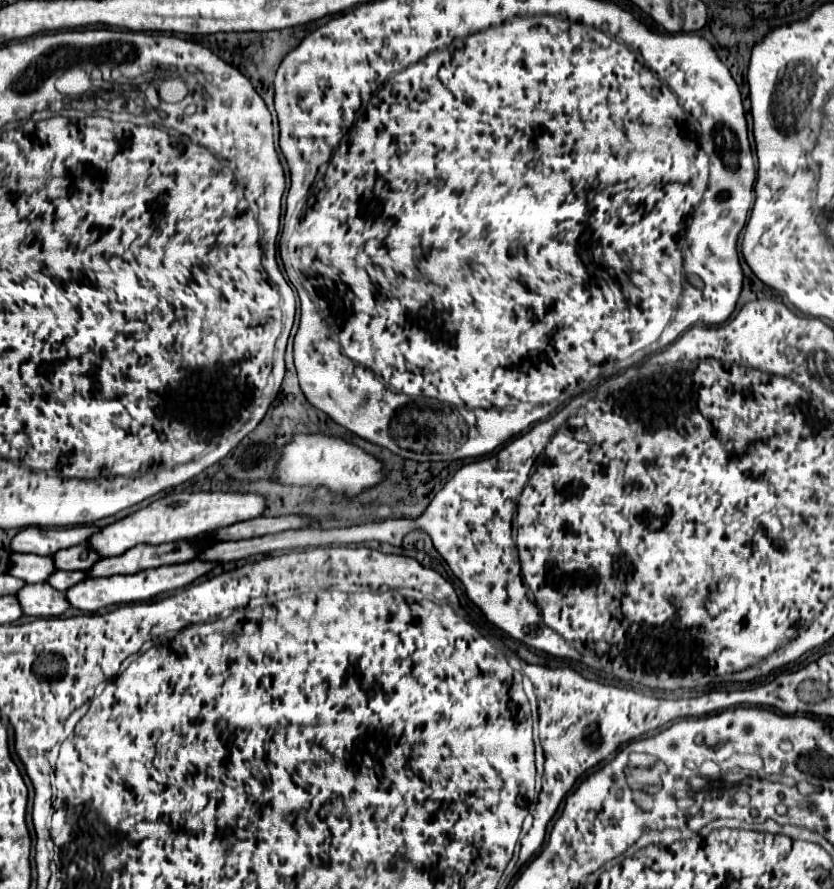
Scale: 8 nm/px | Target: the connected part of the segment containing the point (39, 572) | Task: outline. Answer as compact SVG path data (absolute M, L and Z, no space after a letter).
M13 553L9 575L23 579L25 583L45 583L53 575L55 563L51 557L31 555L31 553Z

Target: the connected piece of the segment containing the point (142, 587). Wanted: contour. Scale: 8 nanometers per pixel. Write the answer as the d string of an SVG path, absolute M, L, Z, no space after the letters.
M193 559L187 563L175 563L175 565L165 565L165 567L157 567L157 569L145 569L145 571L139 571L137 575L129 575L129 577L127 575L113 575L113 577L105 577L105 579L85 579L67 591L67 599L69 599L71 607L93 613L93 611L103 609L103 607L150 600L159 595L159 589L163 589L163 593L165 593L165 591L187 587L195 579L199 579L201 575L213 571L217 565L219 563L201 563L199 559Z

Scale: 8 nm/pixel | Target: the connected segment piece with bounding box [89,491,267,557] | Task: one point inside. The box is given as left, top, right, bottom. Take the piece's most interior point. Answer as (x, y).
(179, 516)

